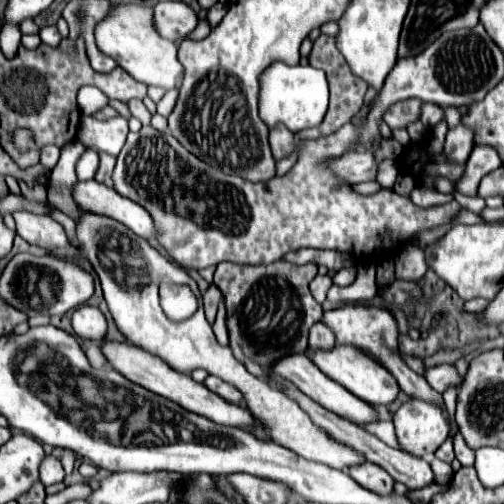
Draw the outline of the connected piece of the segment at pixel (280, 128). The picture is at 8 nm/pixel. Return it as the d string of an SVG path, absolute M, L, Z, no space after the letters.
M278 123L276 127L270 129L270 147L276 161L288 157L294 149L294 133L286 129L282 123Z

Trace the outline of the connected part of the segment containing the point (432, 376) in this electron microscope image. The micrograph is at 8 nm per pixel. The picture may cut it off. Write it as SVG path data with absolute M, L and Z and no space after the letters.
M436 365L426 371L426 381L438 391L444 393L450 387L460 387L464 377L458 373L454 365Z

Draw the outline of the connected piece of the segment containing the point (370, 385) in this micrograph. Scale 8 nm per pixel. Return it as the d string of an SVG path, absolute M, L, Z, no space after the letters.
M334 347L332 351L320 351L320 353L310 353L312 361L322 369L324 375L346 387L350 393L360 397L362 401L370 405L390 405L396 401L400 387L398 381L374 359L370 359L364 351L358 351L356 347Z

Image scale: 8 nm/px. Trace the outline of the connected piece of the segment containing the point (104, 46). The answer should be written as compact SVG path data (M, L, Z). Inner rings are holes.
M118 5L114 11L96 27L96 43L100 51L112 55L118 65L128 71L136 81L146 85L156 85L166 91L176 89L178 81L184 75L176 53L178 47L170 39L164 39L154 27L154 11L150 7L130 7Z

